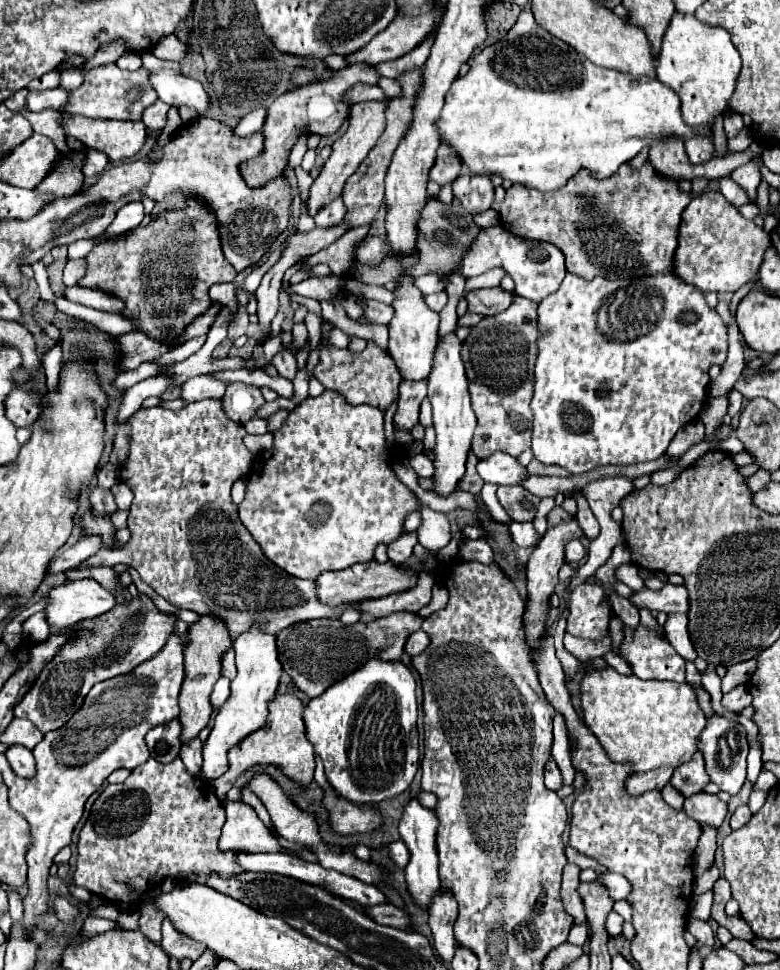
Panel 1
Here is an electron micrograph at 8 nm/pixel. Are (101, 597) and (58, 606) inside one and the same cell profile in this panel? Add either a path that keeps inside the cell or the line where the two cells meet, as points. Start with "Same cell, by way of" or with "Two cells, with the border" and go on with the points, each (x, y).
Same cell, by way of (81, 598)

